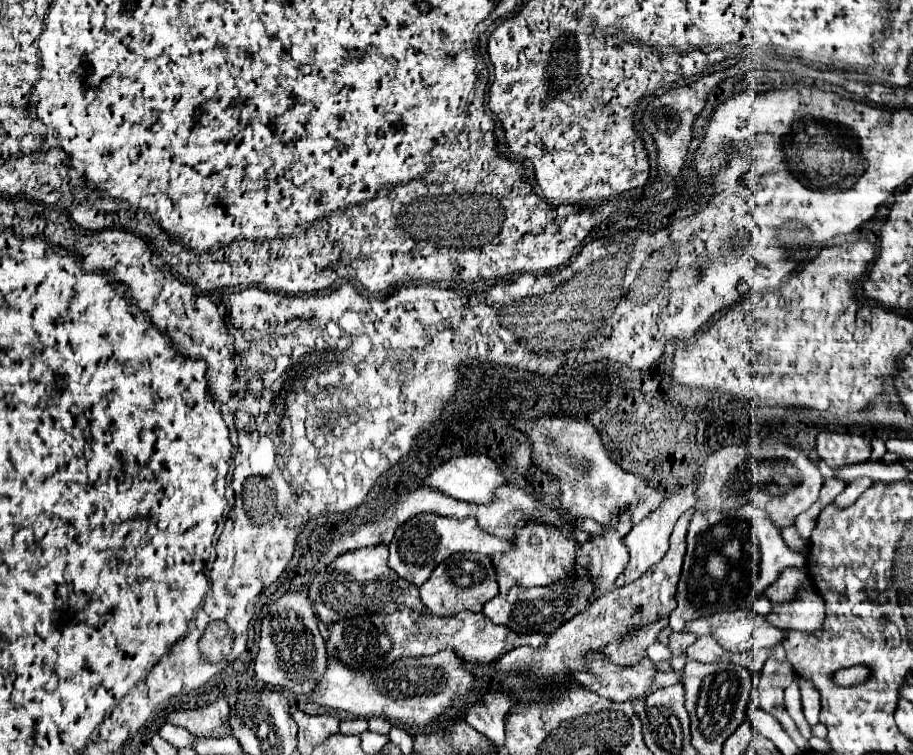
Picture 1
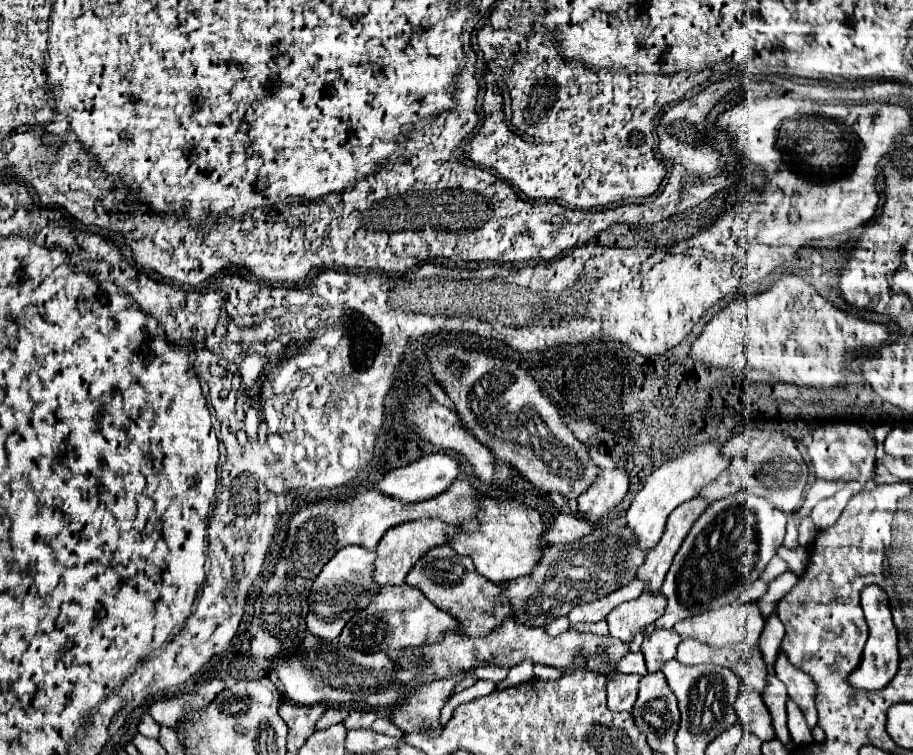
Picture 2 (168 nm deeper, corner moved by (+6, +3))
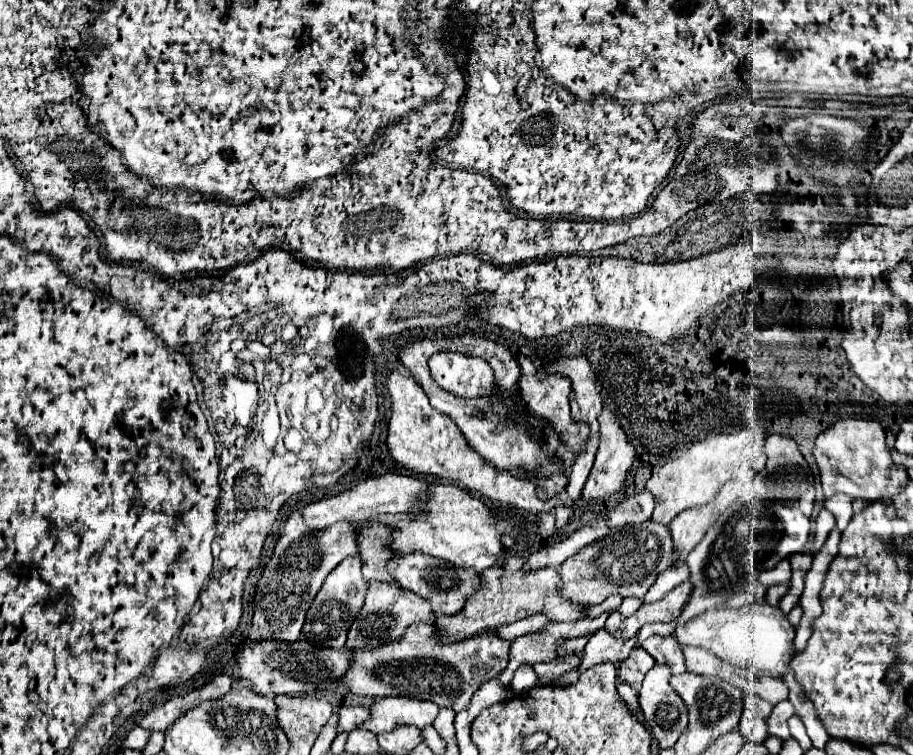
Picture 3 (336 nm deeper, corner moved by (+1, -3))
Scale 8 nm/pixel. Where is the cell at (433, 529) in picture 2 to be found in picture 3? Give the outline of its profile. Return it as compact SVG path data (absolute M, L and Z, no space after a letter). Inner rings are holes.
M371 523L365 529L359 529L359 551L363 561L363 577L367 581L391 581L393 575L389 575L389 559L395 559L397 553L389 547L393 537L393 529L389 525Z

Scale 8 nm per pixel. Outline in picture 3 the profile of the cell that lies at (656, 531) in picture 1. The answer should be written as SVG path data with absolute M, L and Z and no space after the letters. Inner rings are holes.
M759 425L743 427L735 433L719 433L713 437L707 437L699 443L695 443L685 455L681 455L675 461L665 463L659 473L655 473L645 489L655 497L655 511L651 515L651 521L669 525L673 517L677 517L681 511L705 505L715 499L721 485L733 477L737 477L743 469L753 469L755 473L765 467L765 451L763 451L763 439L767 431Z

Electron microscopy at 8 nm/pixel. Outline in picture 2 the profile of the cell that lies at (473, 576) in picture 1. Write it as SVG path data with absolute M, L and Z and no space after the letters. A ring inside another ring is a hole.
M438 545L424 553L406 575L406 583L420 589L438 609L456 617L456 621L464 627L466 633L472 633L472 637L490 633L510 613L510 609L500 601L502 589L486 577L480 577L480 573L472 565L472 559L458 555L448 545Z

